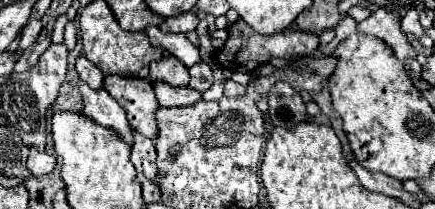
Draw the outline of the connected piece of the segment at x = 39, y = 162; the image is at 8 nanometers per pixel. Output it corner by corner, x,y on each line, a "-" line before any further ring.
30,147
30,157
28,157
28,169
34,177
40,177
40,175
48,175
56,165
56,159
54,155
48,155
48,153
40,153
36,147

